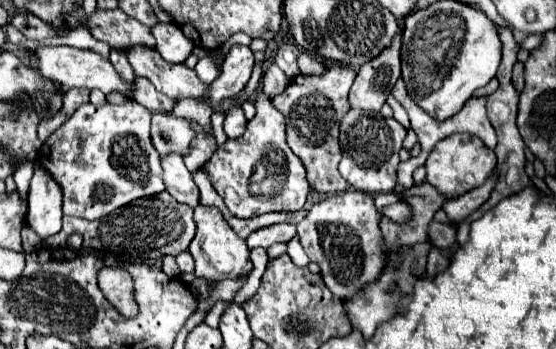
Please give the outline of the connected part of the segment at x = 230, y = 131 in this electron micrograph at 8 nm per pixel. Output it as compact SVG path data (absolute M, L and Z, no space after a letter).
M236 105L230 109L230 113L224 119L224 133L228 139L236 139L244 133L244 129L246 129L246 117L242 115L240 105Z

